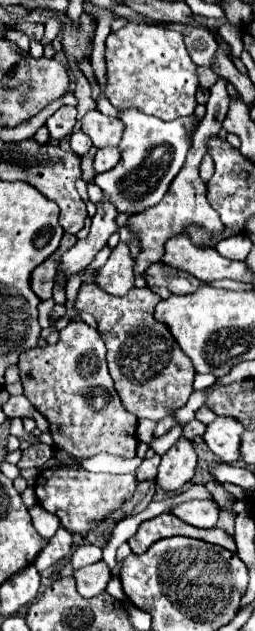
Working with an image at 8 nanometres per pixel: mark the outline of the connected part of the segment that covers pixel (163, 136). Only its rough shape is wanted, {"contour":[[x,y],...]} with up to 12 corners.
{"contour":[[122,110],[120,162],[94,184],[118,212],[156,206],[198,118]]}

